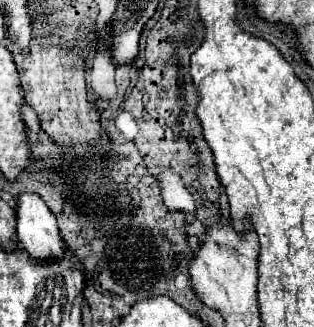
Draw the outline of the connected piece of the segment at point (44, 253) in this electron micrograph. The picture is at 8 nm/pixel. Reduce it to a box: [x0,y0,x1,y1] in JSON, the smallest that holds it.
[17,194,65,262]

